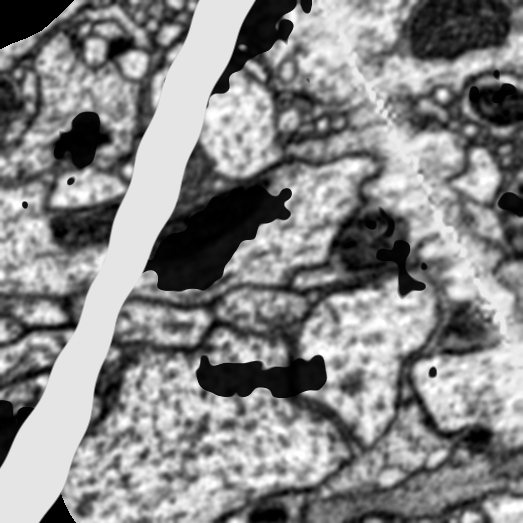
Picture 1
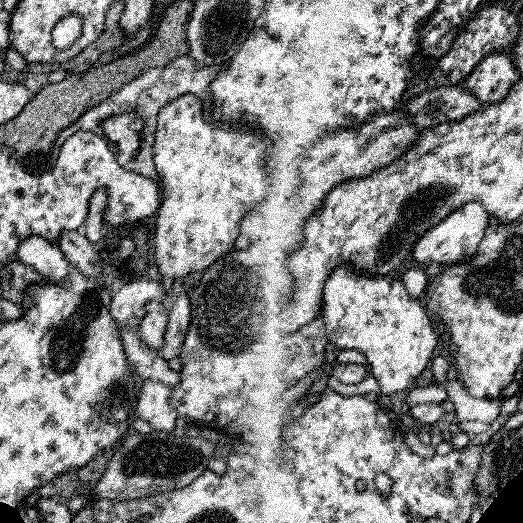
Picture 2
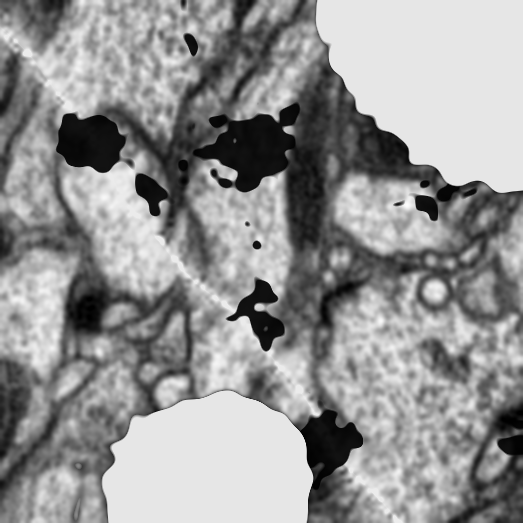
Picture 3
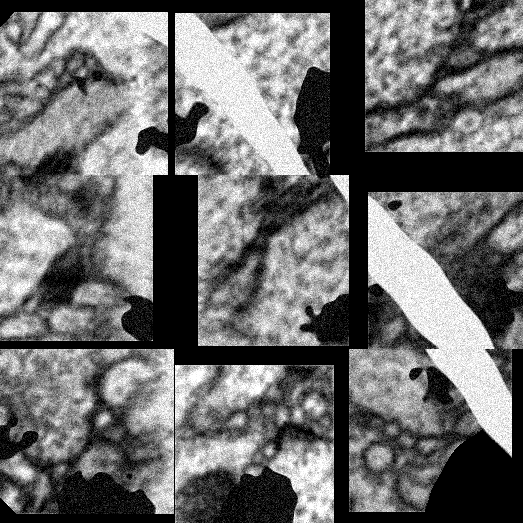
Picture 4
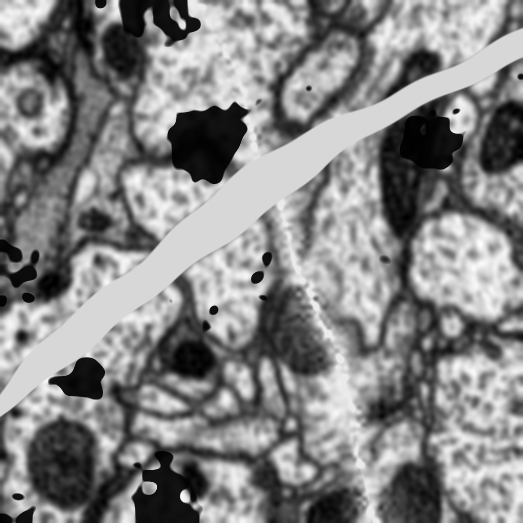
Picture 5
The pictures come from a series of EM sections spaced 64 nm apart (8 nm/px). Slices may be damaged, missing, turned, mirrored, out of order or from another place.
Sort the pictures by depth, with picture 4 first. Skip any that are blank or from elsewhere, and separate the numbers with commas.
4, 3, 1, 5, 2

